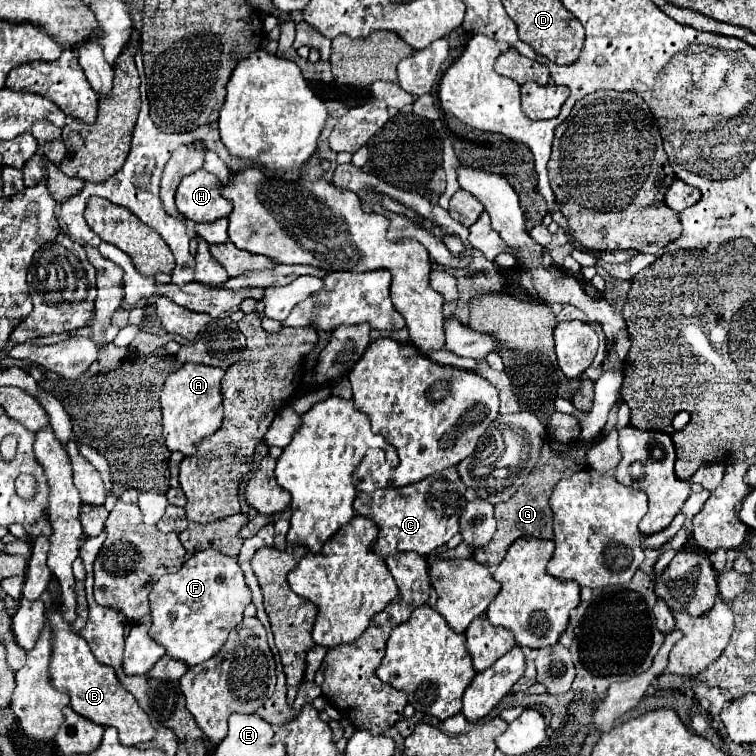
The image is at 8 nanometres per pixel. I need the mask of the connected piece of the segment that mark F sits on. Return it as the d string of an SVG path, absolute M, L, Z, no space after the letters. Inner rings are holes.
M206 549L194 553L178 573L160 577L150 591L152 627L150 637L166 649L168 657L198 665L214 657L228 633L242 621L244 607L252 601L244 573L234 557Z

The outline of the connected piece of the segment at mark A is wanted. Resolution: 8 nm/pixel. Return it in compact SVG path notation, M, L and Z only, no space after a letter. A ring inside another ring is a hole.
M186 363L182 369L166 377L160 393L160 413L162 413L162 437L170 451L180 451L184 455L194 455L196 443L212 435L222 423L222 395L220 381L224 371L210 365Z

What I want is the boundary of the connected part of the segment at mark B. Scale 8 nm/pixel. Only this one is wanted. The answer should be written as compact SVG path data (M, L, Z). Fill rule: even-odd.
M50 607L46 613L48 613L50 625L54 629L54 651L52 651L52 661L50 661L50 677L52 677L54 687L58 687L58 691L64 691L70 695L70 707L78 715L82 715L102 727L118 729L120 743L126 747L154 739L156 729L152 727L150 717L140 709L134 695L130 695L120 685L114 669L100 663L92 655L88 643L82 637L78 637L78 633L74 633L74 629L68 627L60 615L52 615L52 613L56 613L54 607Z

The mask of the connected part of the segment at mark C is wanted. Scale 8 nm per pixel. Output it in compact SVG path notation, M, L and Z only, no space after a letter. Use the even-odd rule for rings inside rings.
M448 467L446 471L438 471L422 481L406 485L406 487L376 489L372 493L360 491L354 499L354 511L356 511L356 515L362 515L362 517L372 519L376 523L376 527L378 527L378 539L374 545L376 555L390 557L390 555L396 555L402 551L416 551L420 555L430 555L434 549L440 549L450 537L454 537L458 533L458 519L460 519L464 505L466 505L464 491L466 491L466 485L462 483L458 469Z

